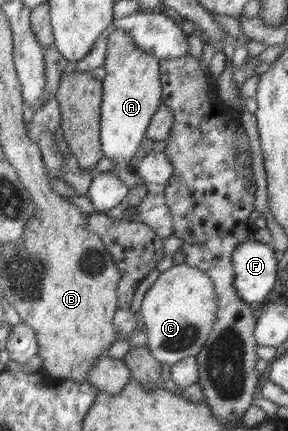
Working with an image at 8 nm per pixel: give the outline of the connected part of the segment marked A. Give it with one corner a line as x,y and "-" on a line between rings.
121,28
111,32
109,39
104,60
106,75
101,80
101,149
106,157
116,160
118,166
131,169
133,162
142,154
139,145
142,138
147,137
146,129
152,115
162,104
159,60
138,48
134,39

